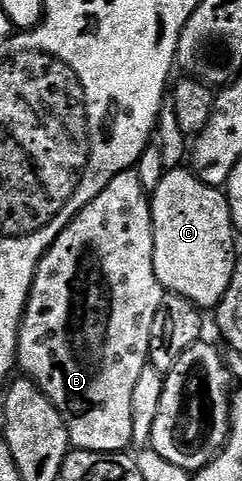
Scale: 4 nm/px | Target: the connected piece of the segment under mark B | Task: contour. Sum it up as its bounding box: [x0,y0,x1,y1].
[16,170,165,453]

